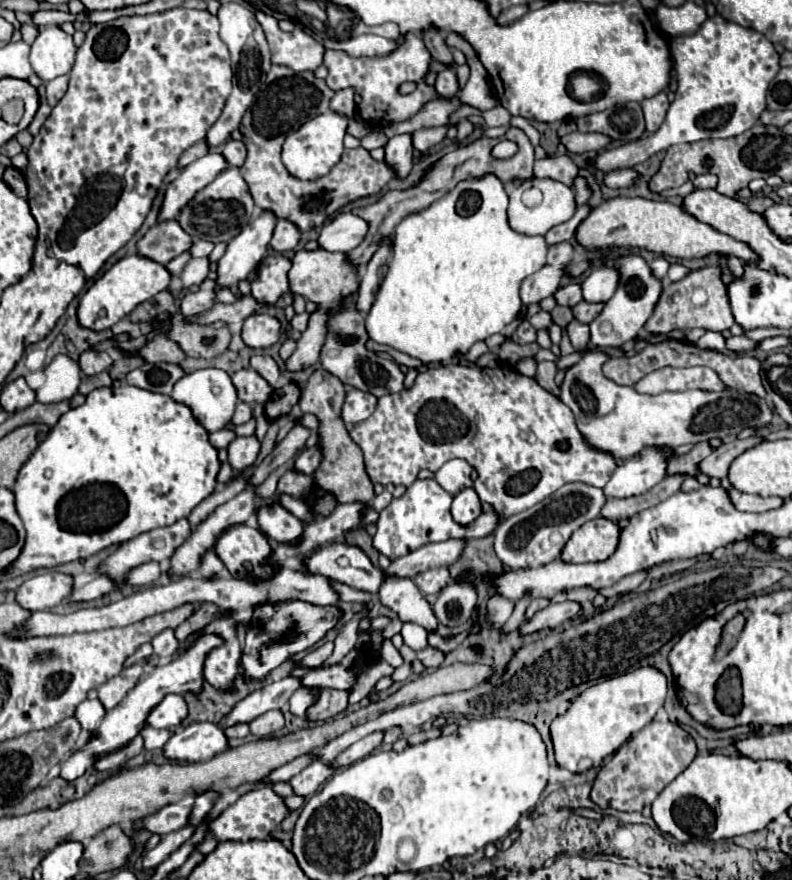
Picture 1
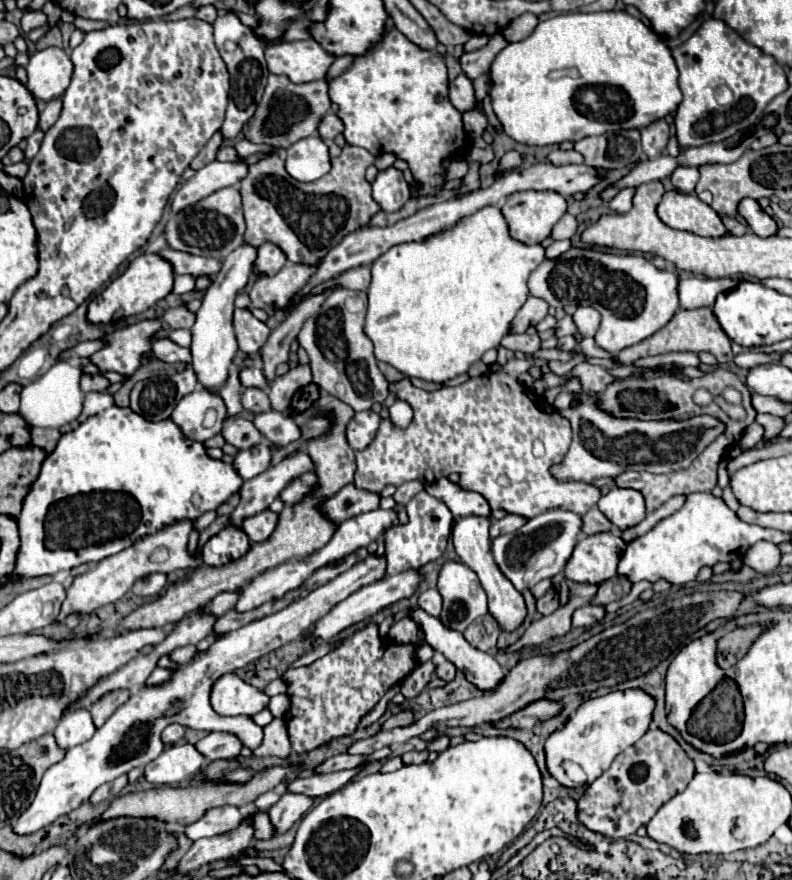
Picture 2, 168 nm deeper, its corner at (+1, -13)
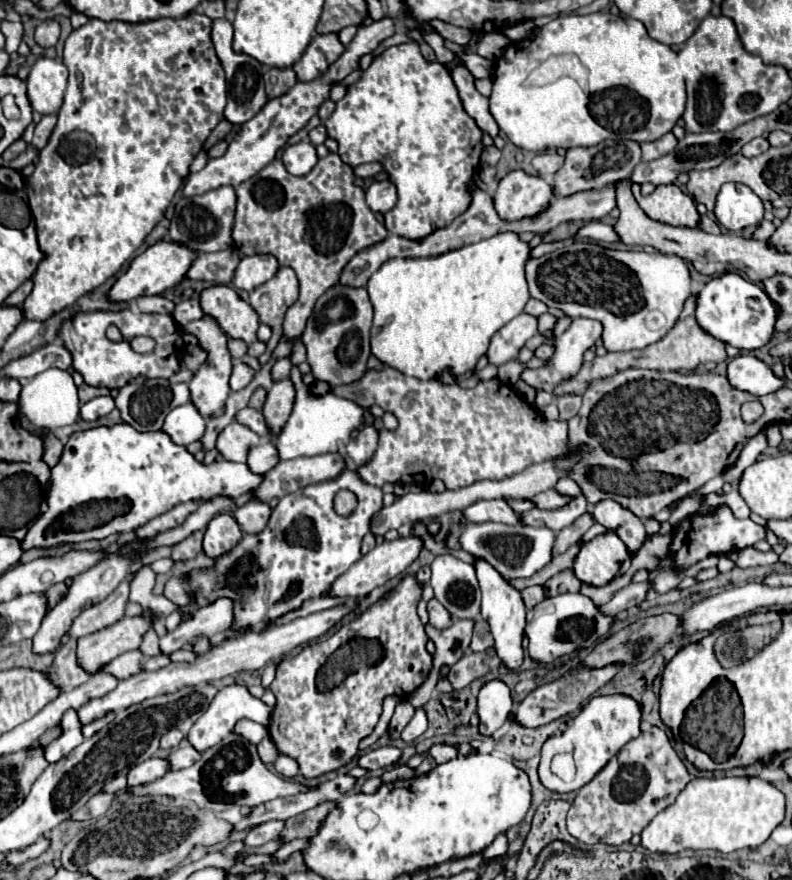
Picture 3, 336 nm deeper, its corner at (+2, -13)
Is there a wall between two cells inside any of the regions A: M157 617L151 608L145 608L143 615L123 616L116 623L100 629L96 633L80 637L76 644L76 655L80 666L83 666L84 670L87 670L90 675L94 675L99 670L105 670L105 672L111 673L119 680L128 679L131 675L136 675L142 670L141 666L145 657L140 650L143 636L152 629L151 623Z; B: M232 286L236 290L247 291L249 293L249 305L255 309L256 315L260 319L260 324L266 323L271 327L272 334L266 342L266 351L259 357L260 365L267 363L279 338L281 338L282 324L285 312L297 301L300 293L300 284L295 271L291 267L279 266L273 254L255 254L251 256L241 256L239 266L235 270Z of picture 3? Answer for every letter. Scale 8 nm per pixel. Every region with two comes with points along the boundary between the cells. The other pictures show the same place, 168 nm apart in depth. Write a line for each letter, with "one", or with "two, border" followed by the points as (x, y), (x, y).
A: two, border (139, 650), (131, 649), (117, 655), (102, 669)
B: two, border (279, 266), (272, 277), (248, 292)

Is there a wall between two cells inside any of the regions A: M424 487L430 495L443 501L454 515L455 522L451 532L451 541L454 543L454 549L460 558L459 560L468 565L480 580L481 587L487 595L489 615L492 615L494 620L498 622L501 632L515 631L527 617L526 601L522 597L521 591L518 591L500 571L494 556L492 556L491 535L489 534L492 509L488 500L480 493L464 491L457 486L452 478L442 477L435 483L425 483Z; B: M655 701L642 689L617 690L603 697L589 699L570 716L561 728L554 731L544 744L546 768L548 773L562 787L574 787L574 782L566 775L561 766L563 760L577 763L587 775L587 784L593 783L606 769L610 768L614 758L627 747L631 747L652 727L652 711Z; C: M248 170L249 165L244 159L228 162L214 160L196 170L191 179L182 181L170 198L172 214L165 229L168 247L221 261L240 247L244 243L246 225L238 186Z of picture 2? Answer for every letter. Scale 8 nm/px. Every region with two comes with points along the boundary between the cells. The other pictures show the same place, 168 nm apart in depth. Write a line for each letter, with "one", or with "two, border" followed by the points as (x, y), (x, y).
A: two, border (455, 518), (475, 515), (490, 520)
B: one
C: two, border (237, 187), (235, 185), (224, 186), (172, 213)

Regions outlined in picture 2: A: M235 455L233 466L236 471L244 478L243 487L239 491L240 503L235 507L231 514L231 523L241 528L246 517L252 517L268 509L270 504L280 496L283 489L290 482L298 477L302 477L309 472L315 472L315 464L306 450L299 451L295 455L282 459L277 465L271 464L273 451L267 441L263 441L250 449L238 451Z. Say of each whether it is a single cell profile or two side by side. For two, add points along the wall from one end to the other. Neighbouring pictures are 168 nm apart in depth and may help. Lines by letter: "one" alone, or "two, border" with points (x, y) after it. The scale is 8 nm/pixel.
A: two, border (271, 466), (252, 478), (244, 480)

